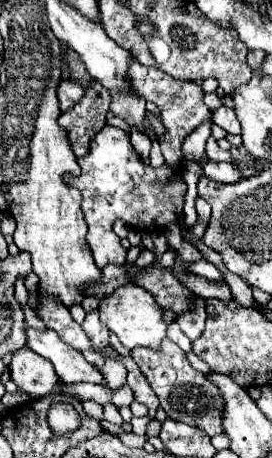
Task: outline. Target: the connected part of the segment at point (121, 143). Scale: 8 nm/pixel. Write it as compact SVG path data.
M104 127L92 139L88 155L80 159L80 167L82 175L66 175L66 183L82 191L82 211L88 223L86 245L100 269L110 263L122 265L126 261L126 249L120 245L120 237L112 231L116 219L126 221L136 231L154 233L164 231L184 215L186 183L182 179L182 167L162 165L154 169L146 165L132 147L130 135L118 127Z

